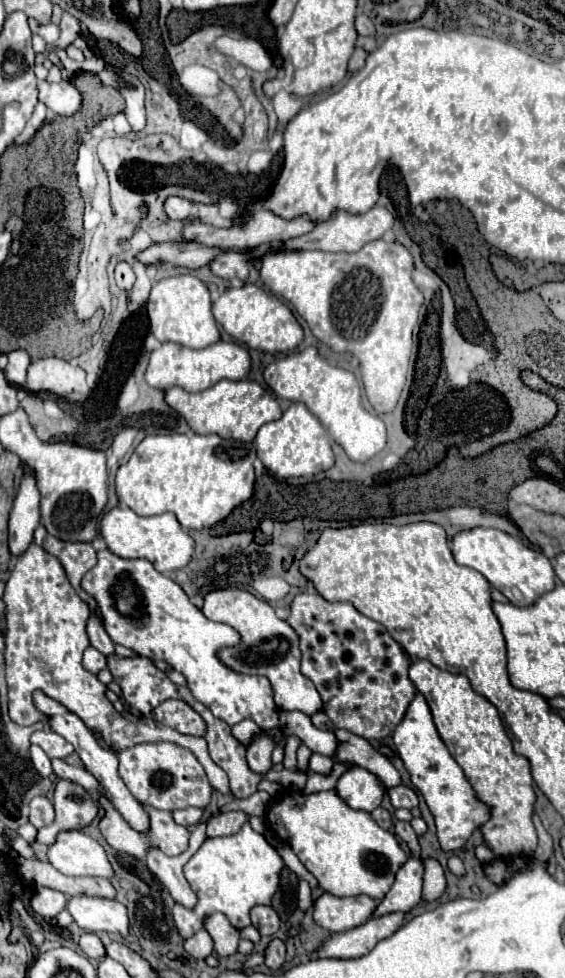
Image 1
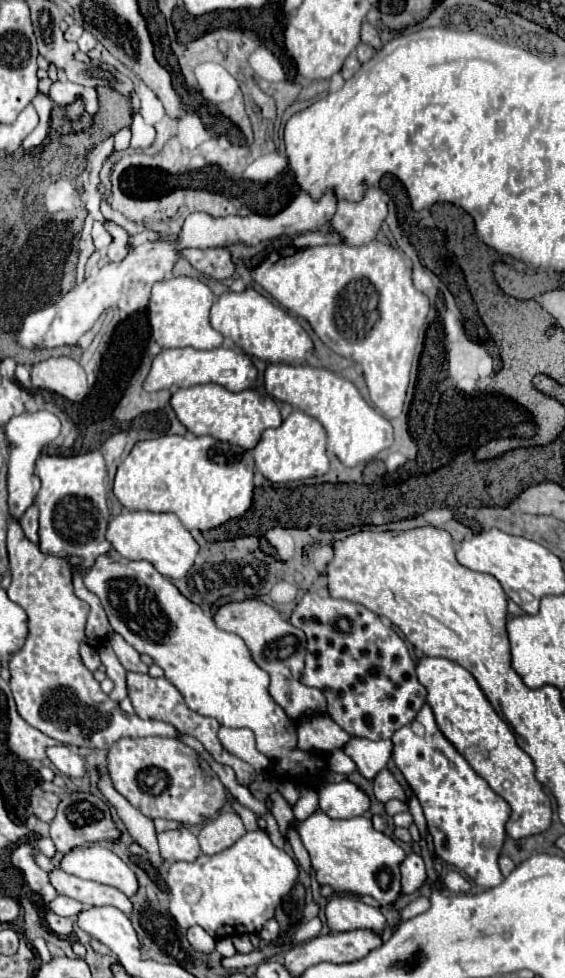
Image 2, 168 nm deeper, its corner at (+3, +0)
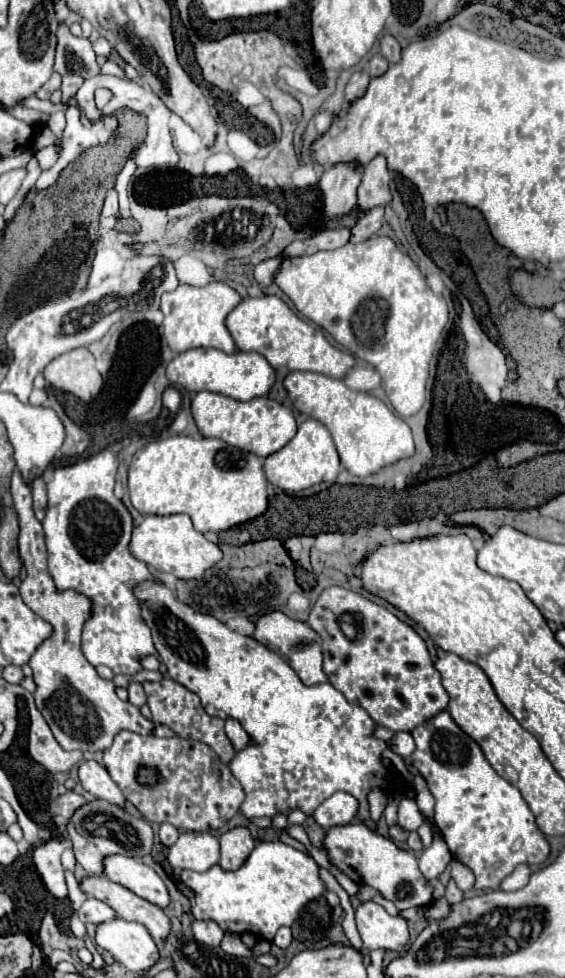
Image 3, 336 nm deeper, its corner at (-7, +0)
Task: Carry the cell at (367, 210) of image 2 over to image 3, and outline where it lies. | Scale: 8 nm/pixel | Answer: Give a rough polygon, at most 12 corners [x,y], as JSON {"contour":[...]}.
{"contour":[[386,159],[364,167],[358,209],[364,213],[392,201]]}

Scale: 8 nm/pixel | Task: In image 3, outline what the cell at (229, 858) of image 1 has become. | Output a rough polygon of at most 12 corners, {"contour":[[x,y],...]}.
{"contour":[[256,843],[236,871],[182,871],[194,919],[272,941],[324,893],[316,861]]}

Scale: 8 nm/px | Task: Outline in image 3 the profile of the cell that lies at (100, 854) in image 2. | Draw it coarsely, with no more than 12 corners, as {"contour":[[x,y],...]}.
{"contour":[[108,855],[104,877],[158,907],[170,901],[140,857]]}

